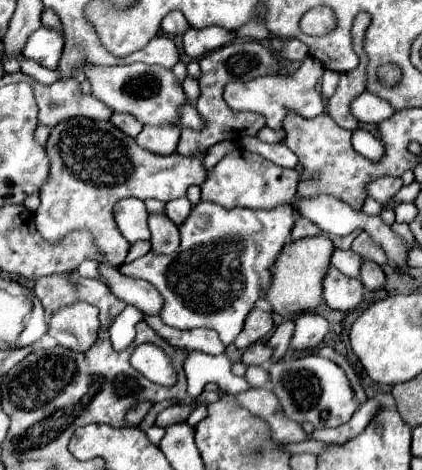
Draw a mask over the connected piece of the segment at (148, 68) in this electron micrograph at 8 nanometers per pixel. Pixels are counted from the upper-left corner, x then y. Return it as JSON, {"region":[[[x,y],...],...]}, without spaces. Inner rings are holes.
{"region":[[[133,63],[123,67],[105,67],[105,65],[83,65],[85,79],[91,83],[91,95],[103,101],[109,109],[117,113],[131,113],[145,125],[177,123],[179,107],[187,103],[183,87],[175,81],[171,69],[157,65]]]}

